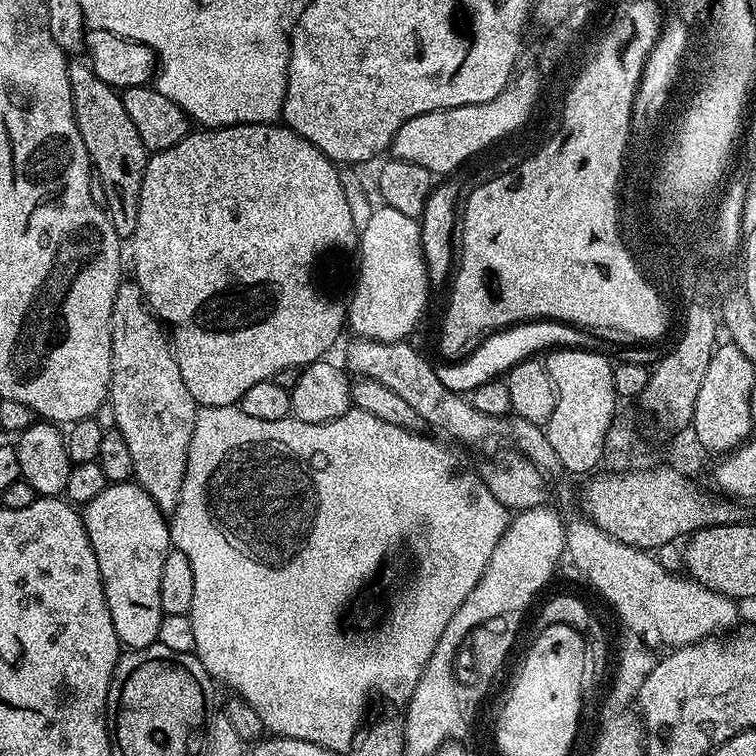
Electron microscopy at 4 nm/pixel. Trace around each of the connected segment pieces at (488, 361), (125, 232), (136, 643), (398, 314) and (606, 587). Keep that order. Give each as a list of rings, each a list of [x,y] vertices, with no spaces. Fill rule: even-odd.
[[[523,322],[516,324],[516,332],[508,332],[504,328],[504,336],[496,336],[496,340],[488,340],[488,344],[484,344],[484,348],[480,348],[480,352],[476,352],[476,356],[472,356],[472,360],[468,360],[468,364],[456,364],[456,368],[437,367],[436,373],[442,386],[466,394],[474,386],[482,386],[482,382],[503,377],[520,361],[535,357],[545,350],[555,350],[561,346],[567,346],[569,348],[587,348],[590,352],[608,354],[611,353],[610,350],[616,343],[621,343],[621,340],[620,333],[606,332],[603,328],[593,328],[591,331],[587,331],[586,327],[578,329],[565,326],[562,328],[560,325]]]
[[[80,58],[73,59],[68,65],[68,77],[74,118],[88,151],[88,159],[92,161],[102,207],[108,213],[108,221],[112,223],[116,233],[121,238],[130,238],[138,222],[142,178],[150,153],[144,147],[142,138],[138,138],[138,130],[134,122],[130,122],[126,106],[122,106],[121,93],[102,82],[102,78],[94,74],[91,64]]]
[[[125,482],[109,483],[108,488],[102,490],[98,498],[94,498],[94,502],[83,505],[82,515],[94,558],[98,558],[106,606],[110,610],[110,618],[121,645],[131,650],[157,643],[158,626],[165,616],[158,590],[162,579],[162,562],[166,562],[166,554],[170,551],[170,524],[165,513],[160,511],[154,498],[150,498],[150,494],[146,494],[146,490],[139,484]]]
[[[379,206],[368,216],[368,221],[363,221],[362,231],[358,236],[358,275],[356,277],[356,282],[354,285],[354,291],[350,296],[350,303],[348,305],[348,318],[347,323],[350,328],[356,331],[355,335],[357,337],[363,338],[365,340],[377,340],[383,344],[394,344],[397,342],[404,342],[409,339],[408,335],[416,328],[416,323],[420,320],[420,315],[424,312],[424,307],[428,304],[428,292],[430,293],[430,285],[428,282],[428,271],[424,265],[424,251],[420,245],[420,221],[410,218],[406,214],[402,214],[398,210],[389,208],[387,206]]]
[[[587,518],[579,519],[569,519],[566,524],[564,543],[567,559],[572,559],[573,566],[582,575],[588,576],[589,582],[604,595],[601,597],[607,603],[621,608],[626,626],[630,626],[633,631],[632,635],[643,641],[649,649],[660,648],[665,644],[665,649],[675,650],[687,644],[697,644],[699,640],[707,640],[717,634],[727,633],[737,627],[741,619],[740,612],[736,609],[739,608],[737,601],[702,586],[687,575],[675,576],[662,561],[652,557],[655,555],[651,551],[628,546],[626,542],[618,542],[618,538],[606,534],[606,530],[602,530],[594,521]]]

